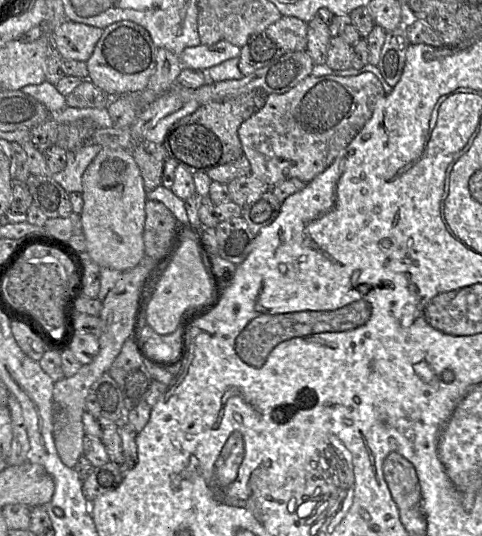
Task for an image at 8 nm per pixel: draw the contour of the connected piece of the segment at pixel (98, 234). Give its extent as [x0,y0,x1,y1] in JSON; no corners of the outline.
[80,147,146,272]

